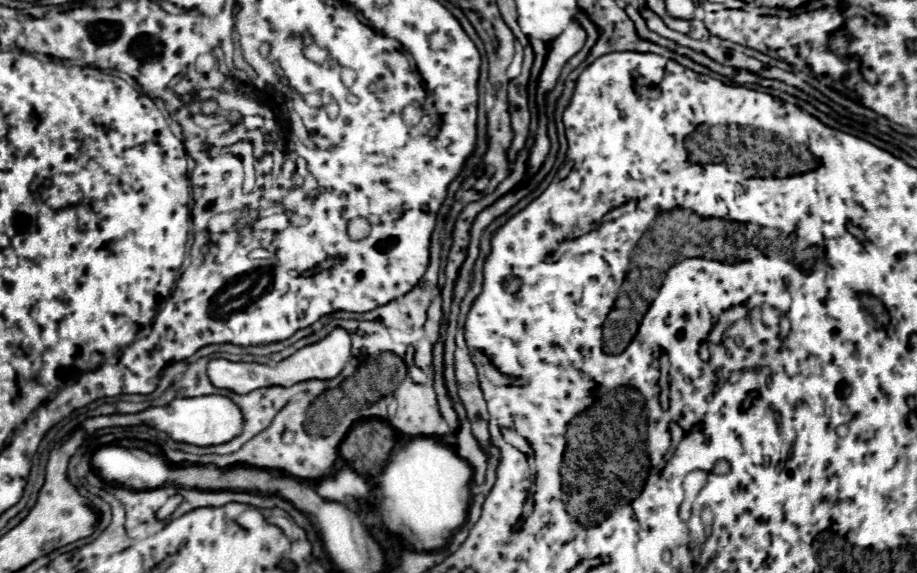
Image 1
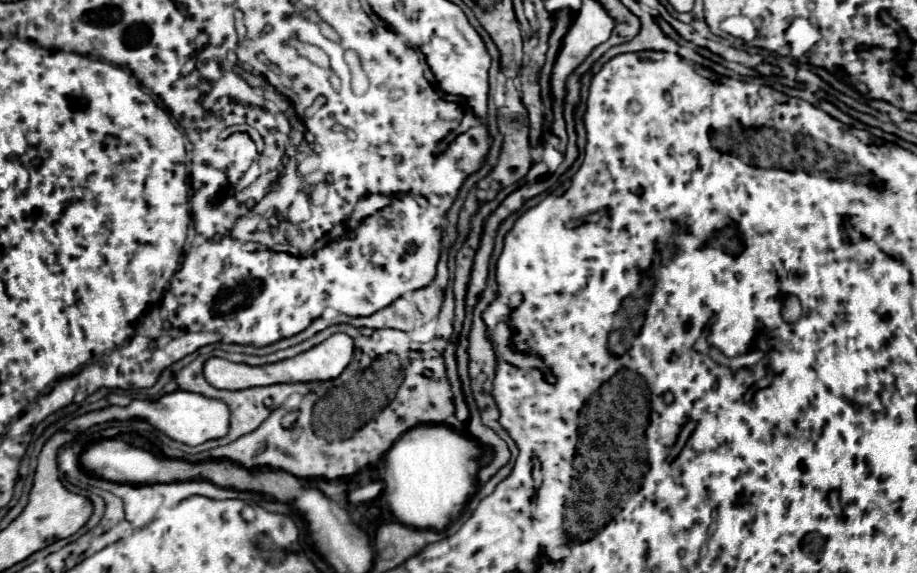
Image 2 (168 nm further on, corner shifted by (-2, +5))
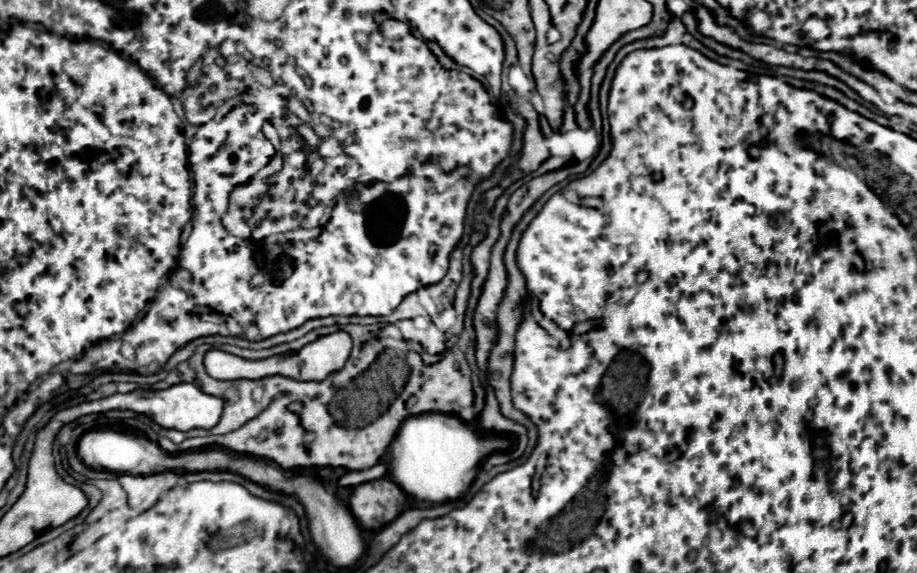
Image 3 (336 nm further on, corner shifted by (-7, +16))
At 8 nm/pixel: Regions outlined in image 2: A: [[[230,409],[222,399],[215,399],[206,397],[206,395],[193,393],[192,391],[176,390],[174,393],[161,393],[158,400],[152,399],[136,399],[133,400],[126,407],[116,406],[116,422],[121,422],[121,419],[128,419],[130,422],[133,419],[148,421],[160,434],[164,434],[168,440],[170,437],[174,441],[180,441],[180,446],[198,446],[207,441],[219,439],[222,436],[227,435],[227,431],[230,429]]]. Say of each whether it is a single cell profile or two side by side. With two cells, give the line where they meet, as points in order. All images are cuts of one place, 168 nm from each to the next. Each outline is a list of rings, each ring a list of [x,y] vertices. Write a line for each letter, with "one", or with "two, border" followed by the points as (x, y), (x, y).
A: one

